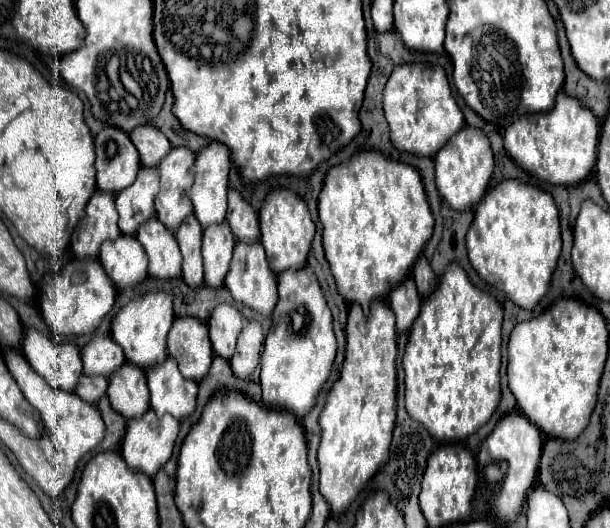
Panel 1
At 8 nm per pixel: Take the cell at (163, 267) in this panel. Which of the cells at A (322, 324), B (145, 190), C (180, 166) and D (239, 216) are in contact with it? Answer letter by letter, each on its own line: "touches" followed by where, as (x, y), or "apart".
A: apart
B: touches (143, 222)
C: touches (163, 225)
D: apart

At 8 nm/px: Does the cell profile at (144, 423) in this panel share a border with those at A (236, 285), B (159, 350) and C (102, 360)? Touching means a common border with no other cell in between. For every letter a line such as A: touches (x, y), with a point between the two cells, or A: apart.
A: apart
B: apart
C: apart

